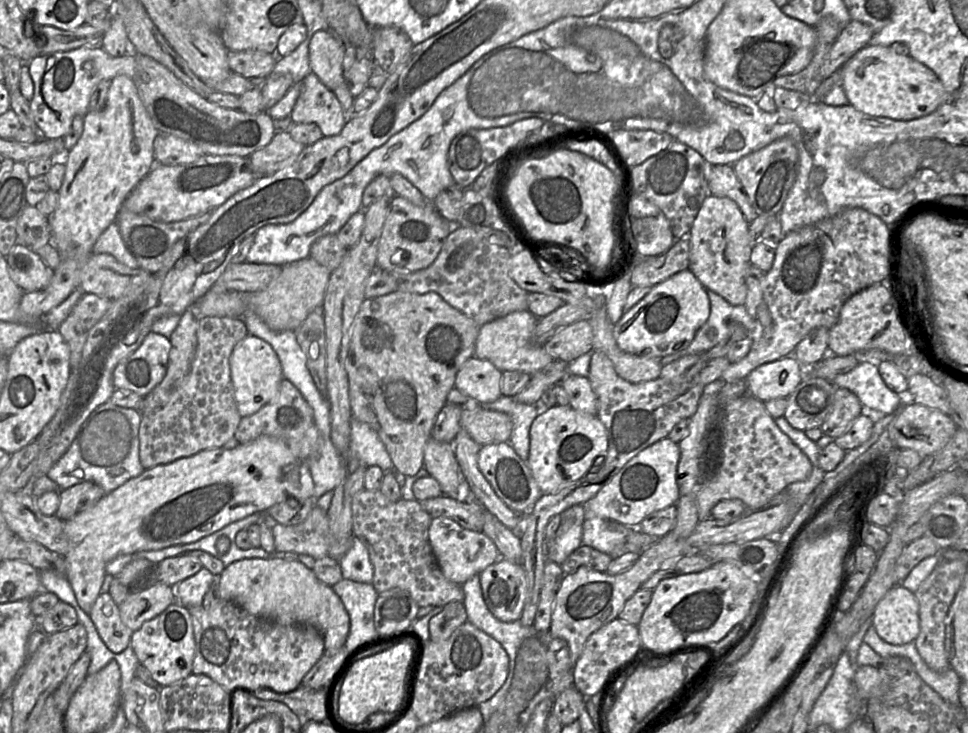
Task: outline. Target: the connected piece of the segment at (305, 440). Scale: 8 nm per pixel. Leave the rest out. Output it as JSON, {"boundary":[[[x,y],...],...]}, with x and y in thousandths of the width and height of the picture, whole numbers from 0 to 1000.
{"boundary":[[[298,517],[290,518],[285,540],[260,566],[250,569],[242,592],[247,606],[258,603],[269,595],[290,600],[310,626],[317,626],[327,614],[330,587],[324,562],[308,529]]]}

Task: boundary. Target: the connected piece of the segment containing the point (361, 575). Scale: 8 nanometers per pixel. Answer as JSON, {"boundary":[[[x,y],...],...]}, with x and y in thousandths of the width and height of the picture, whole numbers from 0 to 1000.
{"boundary":[[[365,733],[363,748],[350,764],[350,768],[355,790],[373,795],[385,794],[386,775],[381,753],[371,734]]]}

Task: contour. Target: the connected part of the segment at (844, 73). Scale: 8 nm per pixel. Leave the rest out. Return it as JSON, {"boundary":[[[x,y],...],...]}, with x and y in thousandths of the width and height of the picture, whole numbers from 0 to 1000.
{"boundary":[[[896,61],[868,94],[869,115],[877,142],[900,158],[944,164],[965,153],[976,123],[968,102],[941,76],[929,75],[919,63]]]}

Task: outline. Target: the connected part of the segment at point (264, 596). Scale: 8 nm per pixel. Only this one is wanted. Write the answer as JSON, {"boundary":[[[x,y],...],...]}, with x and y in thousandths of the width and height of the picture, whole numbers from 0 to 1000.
{"boundary":[[[287,757],[277,763],[253,761],[235,771],[224,787],[227,817],[239,820],[256,836],[290,853],[315,853],[326,858],[334,869],[336,888],[355,883],[362,859],[361,838],[342,799],[333,795],[322,776],[309,765],[295,764]]]}

